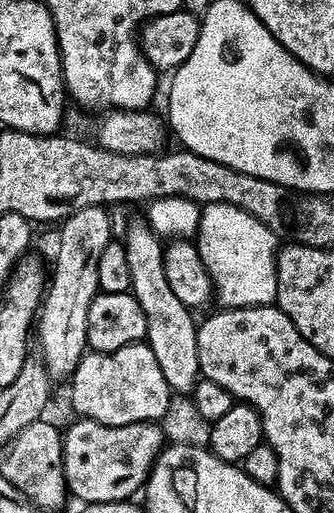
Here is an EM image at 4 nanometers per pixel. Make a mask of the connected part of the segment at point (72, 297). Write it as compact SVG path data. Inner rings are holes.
M86 206L74 210L58 227L59 247L55 250L55 267L52 270L50 267L49 281L37 315L37 348L43 354L45 368L55 384L66 383L89 350L89 304L93 304L96 294L100 293L97 260L101 260L101 252L105 252L107 245L113 241L111 218L107 212L102 206Z

